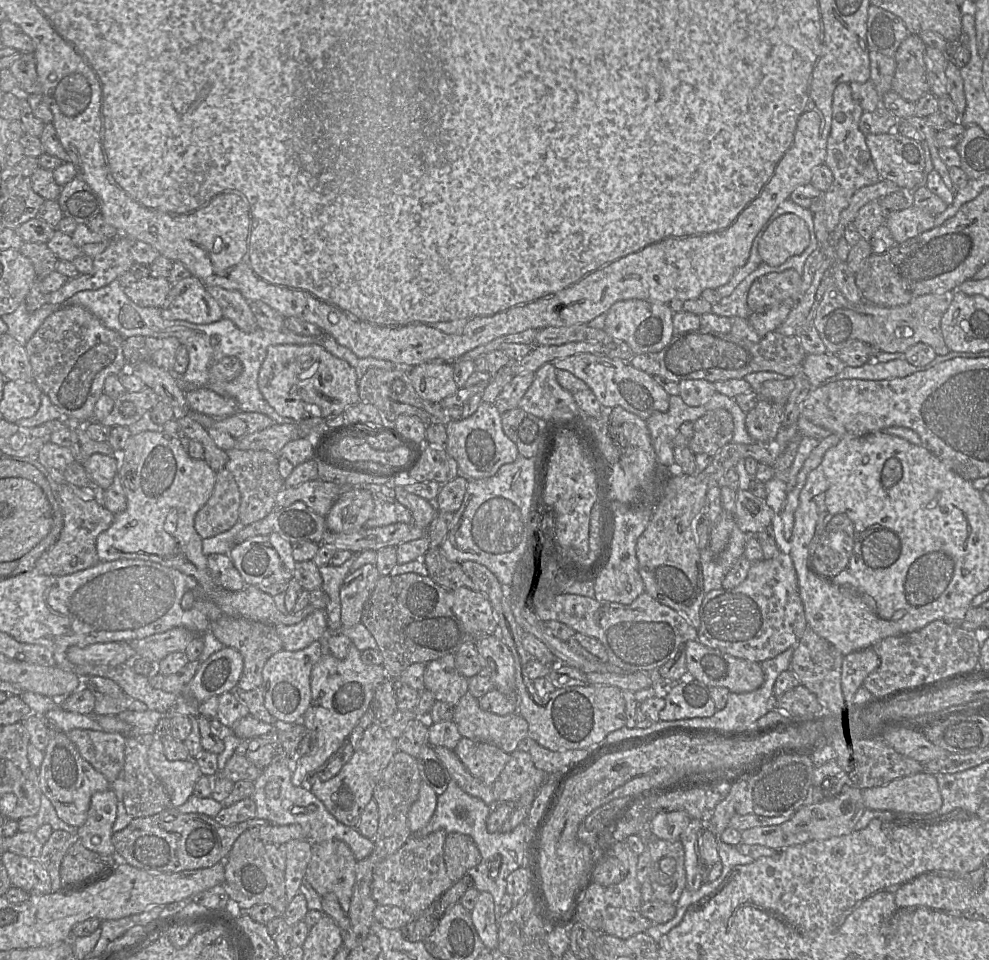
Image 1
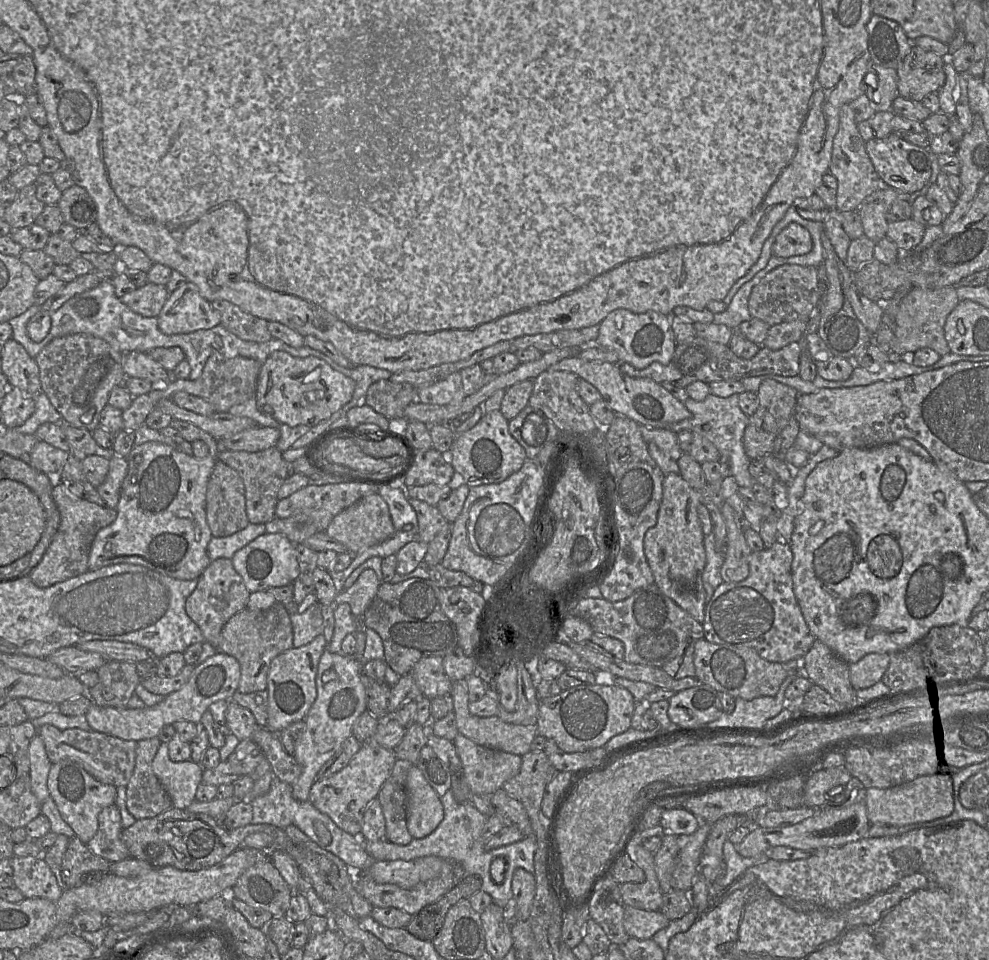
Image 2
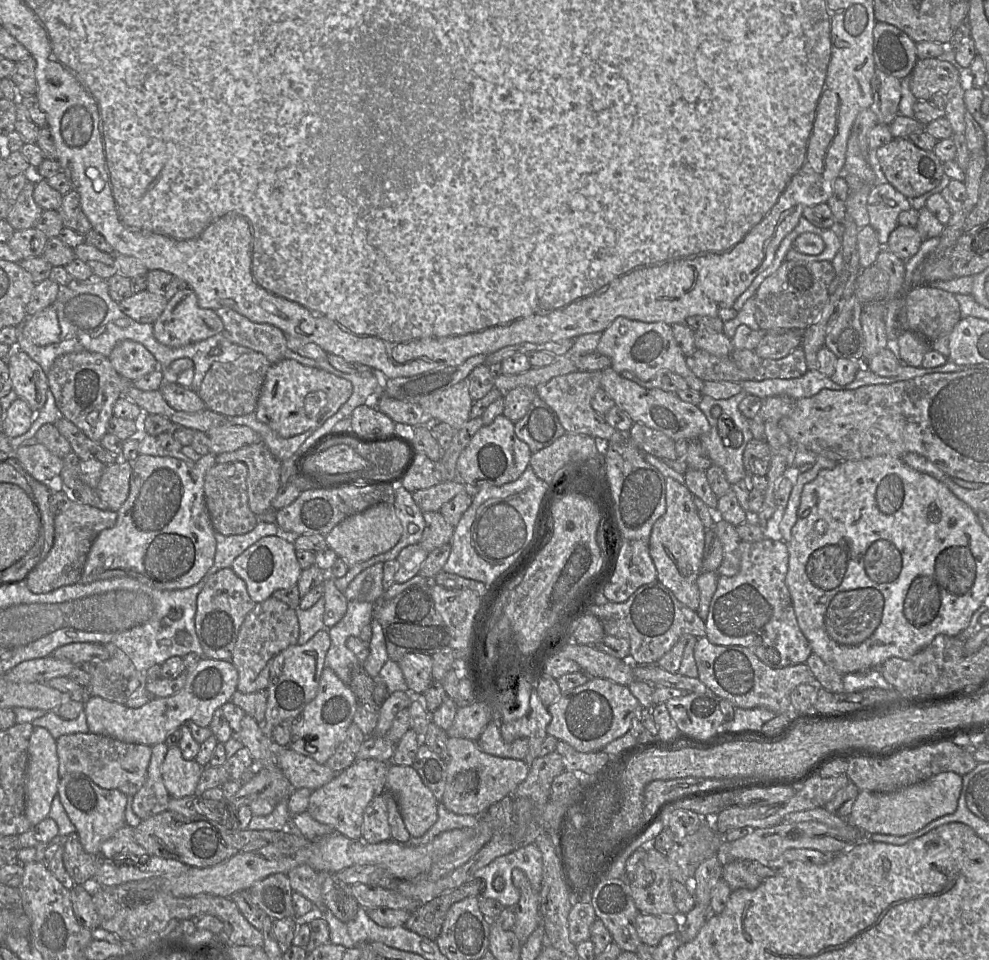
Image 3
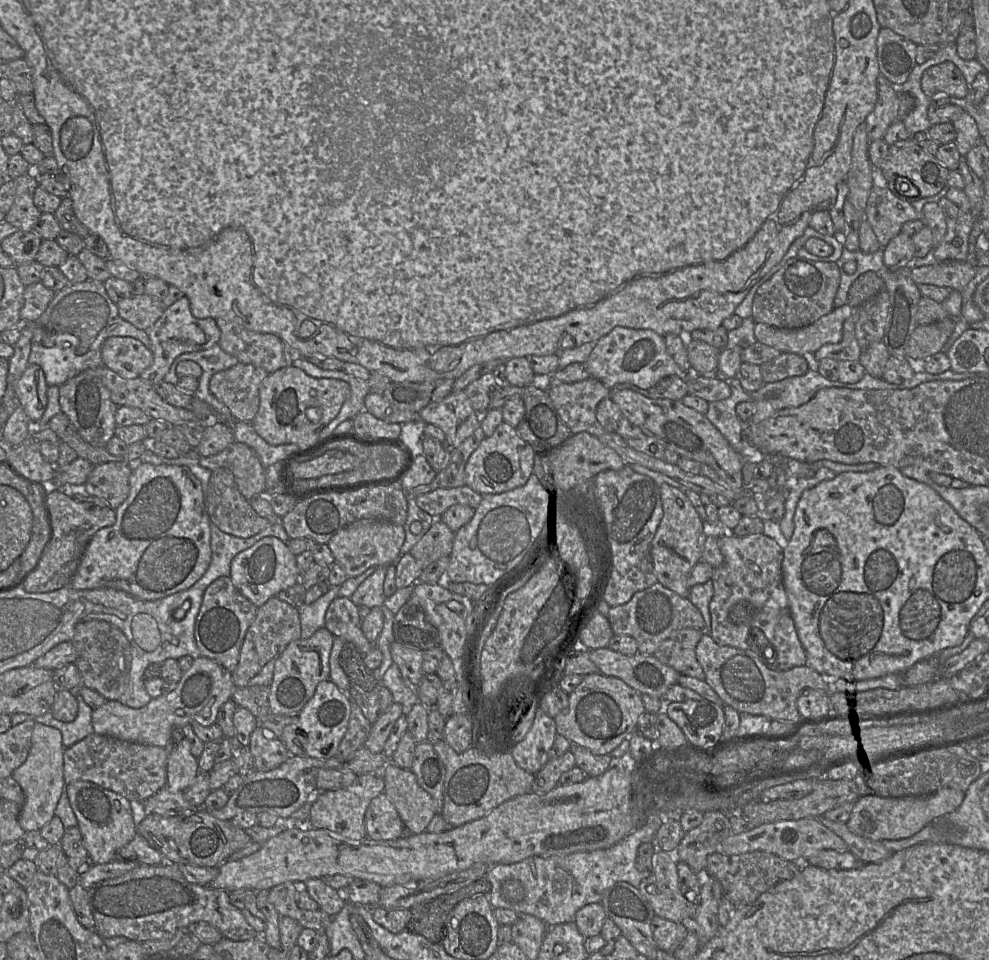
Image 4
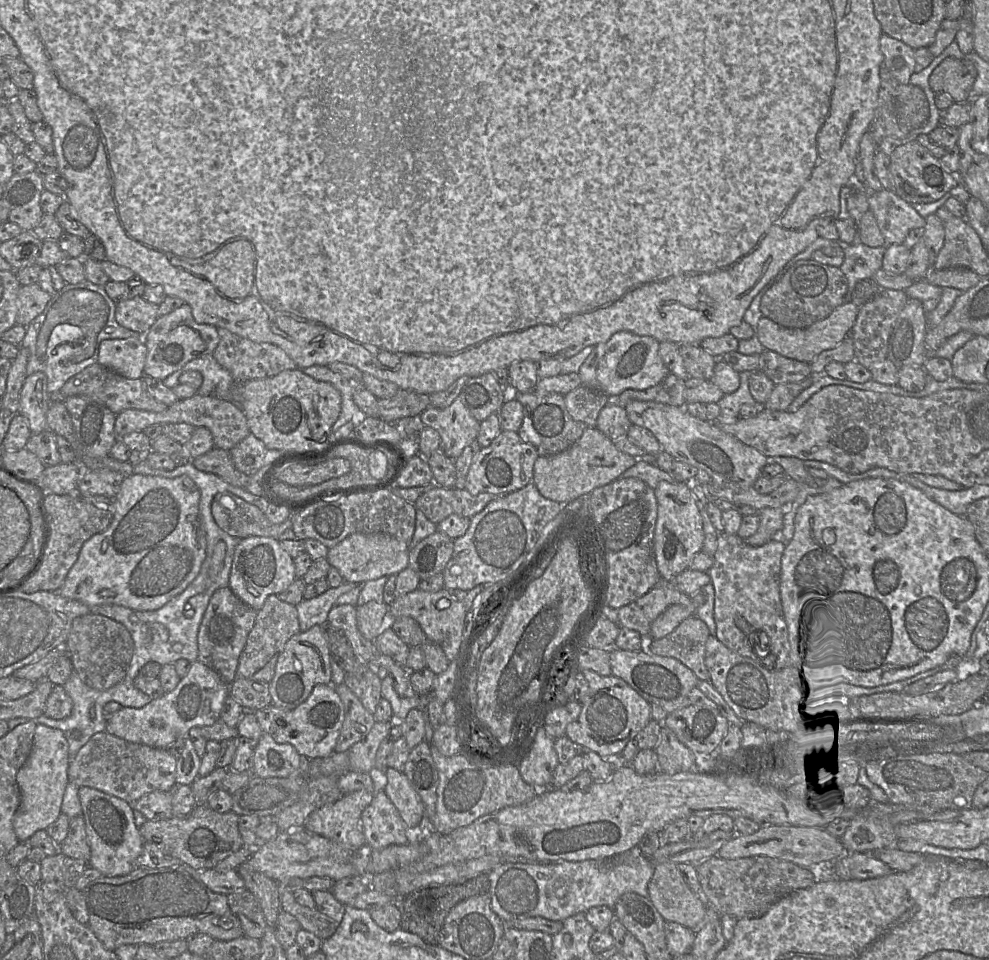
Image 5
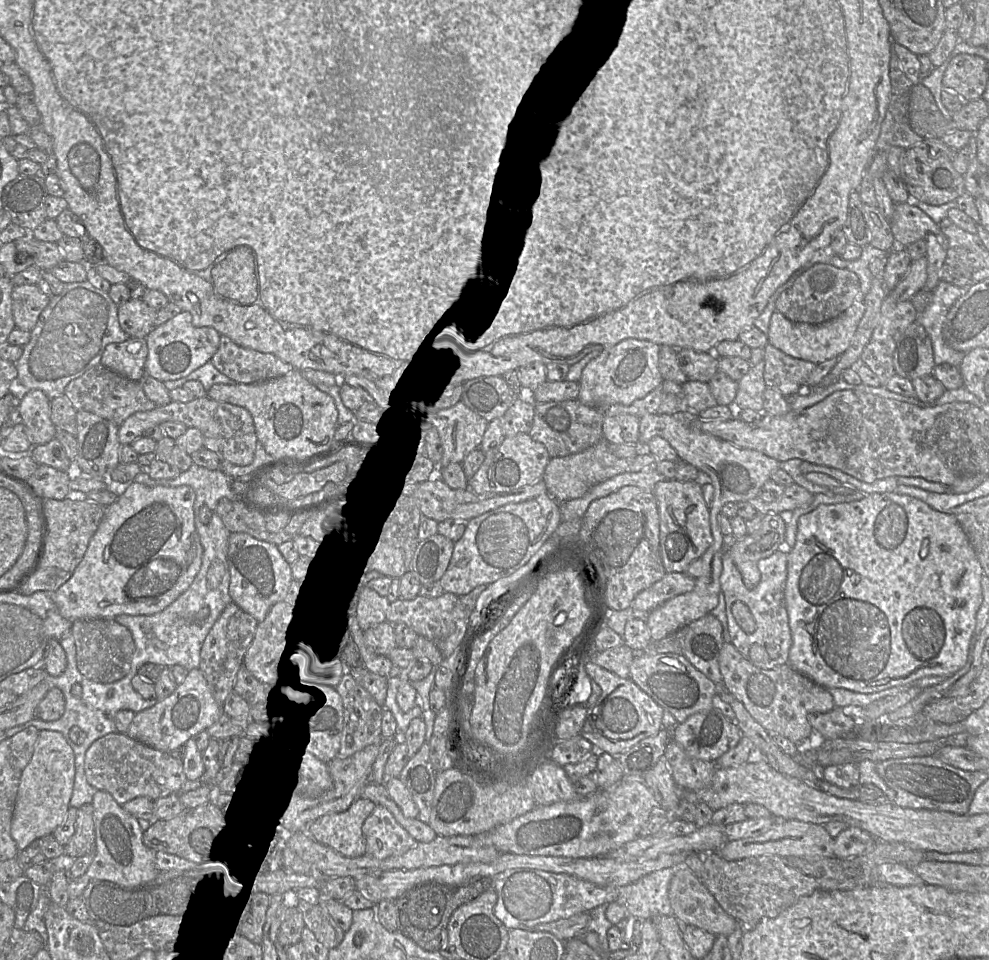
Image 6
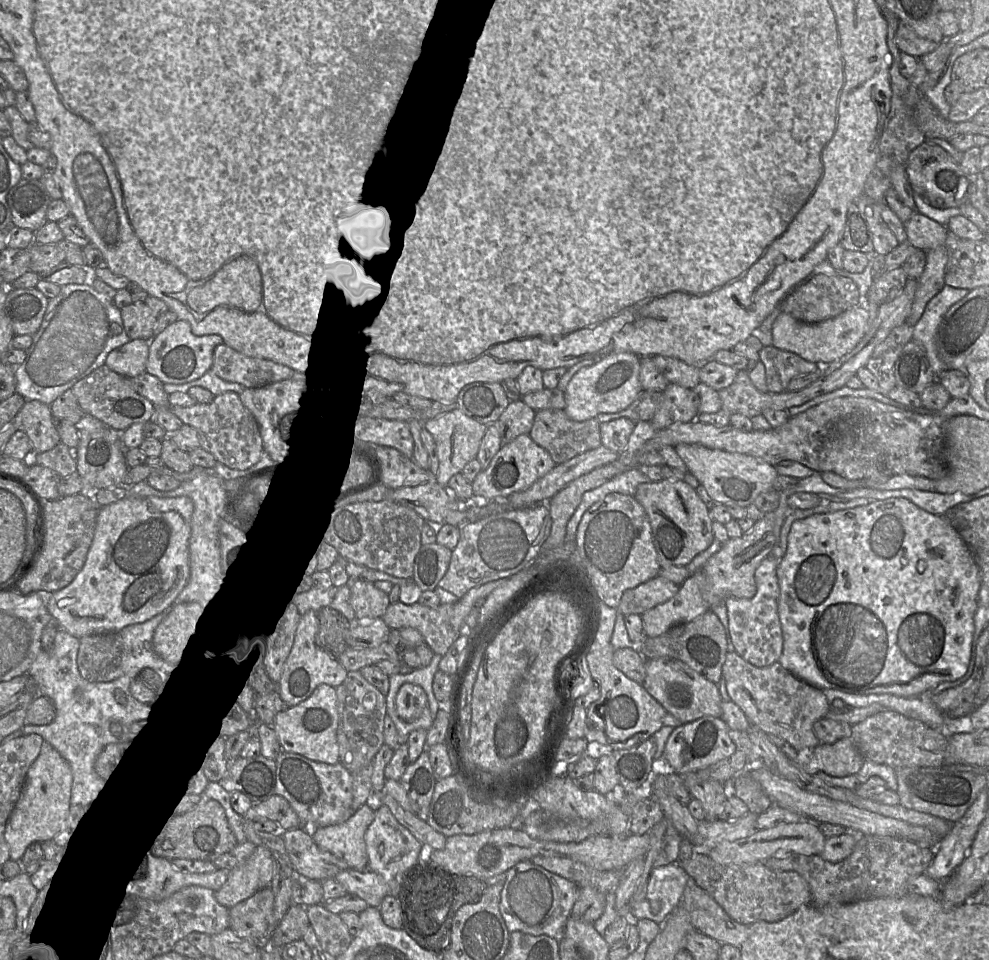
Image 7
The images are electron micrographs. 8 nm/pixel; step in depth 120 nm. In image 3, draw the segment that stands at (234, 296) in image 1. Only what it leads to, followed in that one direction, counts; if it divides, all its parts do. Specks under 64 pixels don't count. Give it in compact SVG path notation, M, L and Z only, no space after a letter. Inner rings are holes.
M229 307L215 312L223 322L222 334L229 341L263 354L271 364L285 358L286 335L276 326L252 322Z

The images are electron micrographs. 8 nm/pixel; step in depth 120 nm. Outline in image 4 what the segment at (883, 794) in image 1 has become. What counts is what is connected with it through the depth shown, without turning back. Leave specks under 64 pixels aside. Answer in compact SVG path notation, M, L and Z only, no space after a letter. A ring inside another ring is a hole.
M944 787L927 796L888 797L875 793L859 796L853 803L846 825L852 833L873 841L909 838L930 823L957 810L964 796L965 792L951 787Z

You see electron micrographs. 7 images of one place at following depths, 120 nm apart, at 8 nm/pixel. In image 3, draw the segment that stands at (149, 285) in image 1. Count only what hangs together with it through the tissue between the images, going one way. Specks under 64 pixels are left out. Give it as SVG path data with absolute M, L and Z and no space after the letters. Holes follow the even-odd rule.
M148 290L133 294L121 301L121 311L143 324L154 324L167 305L165 294L154 294Z

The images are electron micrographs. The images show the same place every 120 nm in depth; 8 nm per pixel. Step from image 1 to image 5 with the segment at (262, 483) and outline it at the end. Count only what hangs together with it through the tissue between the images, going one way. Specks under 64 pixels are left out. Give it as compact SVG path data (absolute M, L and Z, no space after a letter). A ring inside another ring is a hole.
M214 447L193 459L192 464L196 469L215 474L233 486L245 488L248 483L249 476L235 468L227 450Z

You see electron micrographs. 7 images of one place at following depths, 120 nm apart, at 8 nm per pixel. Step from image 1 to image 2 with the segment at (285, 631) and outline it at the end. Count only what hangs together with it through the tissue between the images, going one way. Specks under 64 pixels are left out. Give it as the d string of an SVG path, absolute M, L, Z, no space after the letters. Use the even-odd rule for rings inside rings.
M318 602L303 613L290 614L290 620L293 628L293 648L302 647L323 634L321 604Z

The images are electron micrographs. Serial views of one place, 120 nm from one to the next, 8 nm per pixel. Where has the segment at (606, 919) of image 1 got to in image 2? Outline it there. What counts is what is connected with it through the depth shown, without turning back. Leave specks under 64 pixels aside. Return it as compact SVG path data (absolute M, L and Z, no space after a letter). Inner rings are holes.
M625 906L623 925L630 938L652 939L659 930L666 928L670 921L659 911L644 911Z

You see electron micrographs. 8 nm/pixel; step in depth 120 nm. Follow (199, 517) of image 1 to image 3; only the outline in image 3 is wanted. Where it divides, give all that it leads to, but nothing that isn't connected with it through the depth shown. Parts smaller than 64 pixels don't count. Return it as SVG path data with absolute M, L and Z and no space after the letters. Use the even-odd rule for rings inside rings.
M242 462L216 463L204 477L204 501L214 530L224 536L244 535L255 528L259 518L248 505L247 466Z

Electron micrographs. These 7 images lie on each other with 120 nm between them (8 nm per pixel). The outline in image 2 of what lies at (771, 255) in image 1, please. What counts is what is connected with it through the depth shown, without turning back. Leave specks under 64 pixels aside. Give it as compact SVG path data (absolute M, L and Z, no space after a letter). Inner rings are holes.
M791 223L777 236L773 247L773 256L788 258L805 255L813 248L813 240L809 231L798 223Z

